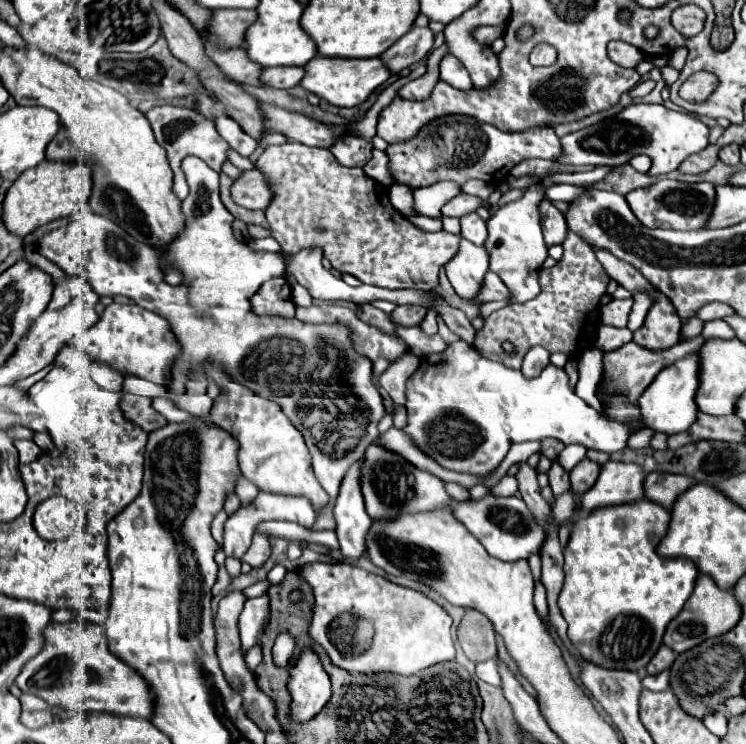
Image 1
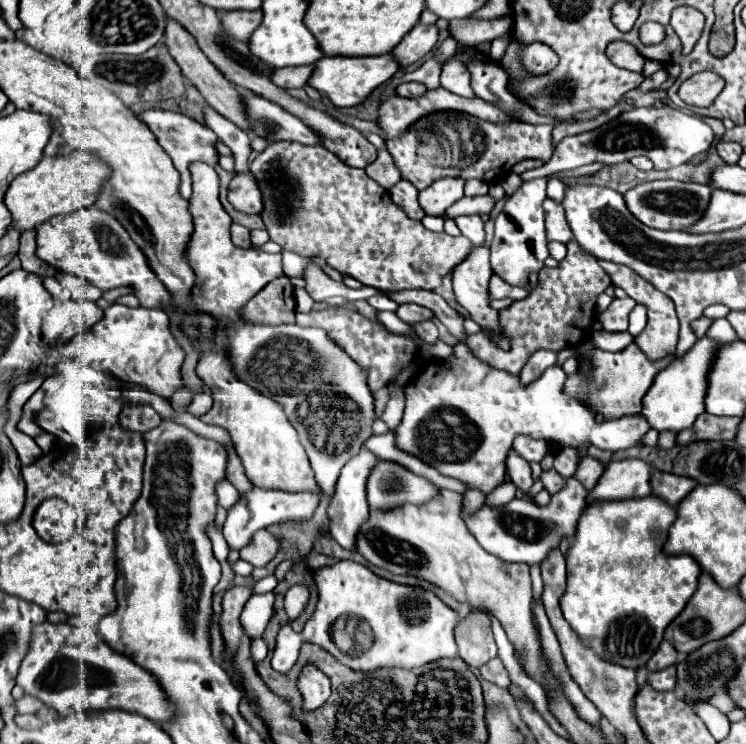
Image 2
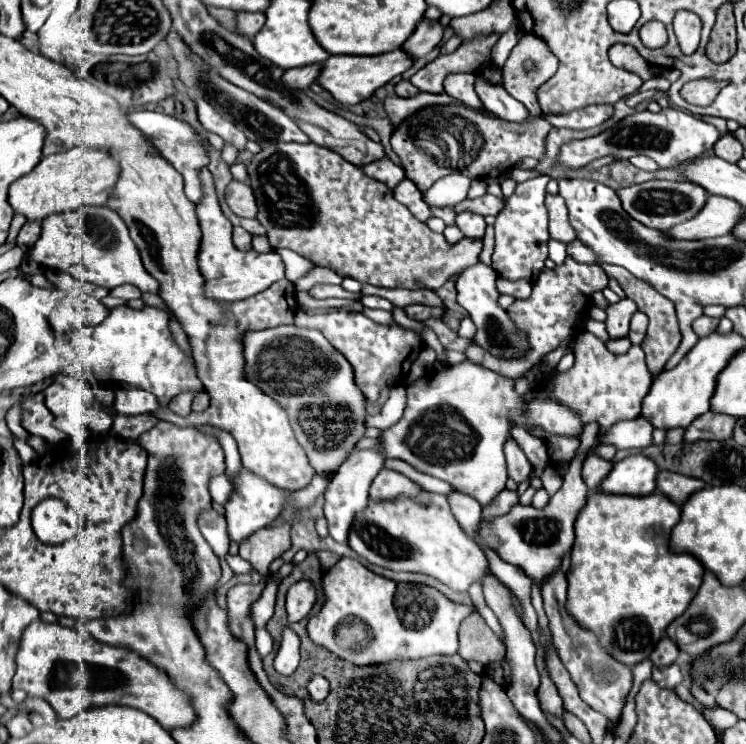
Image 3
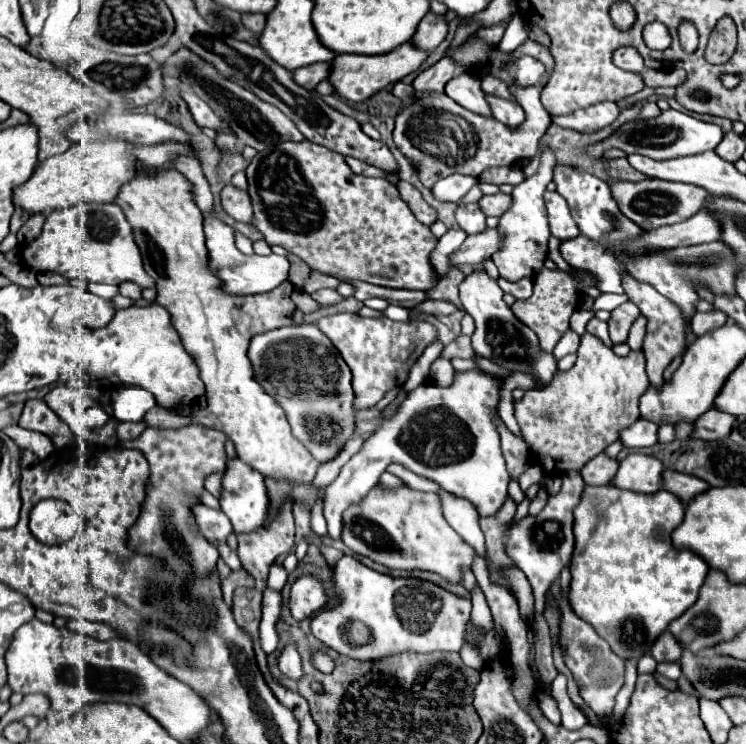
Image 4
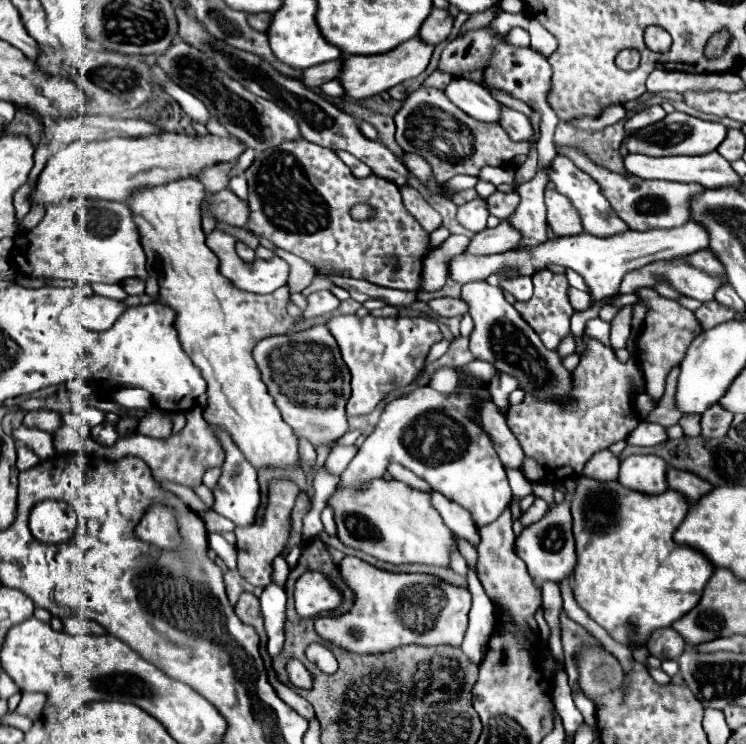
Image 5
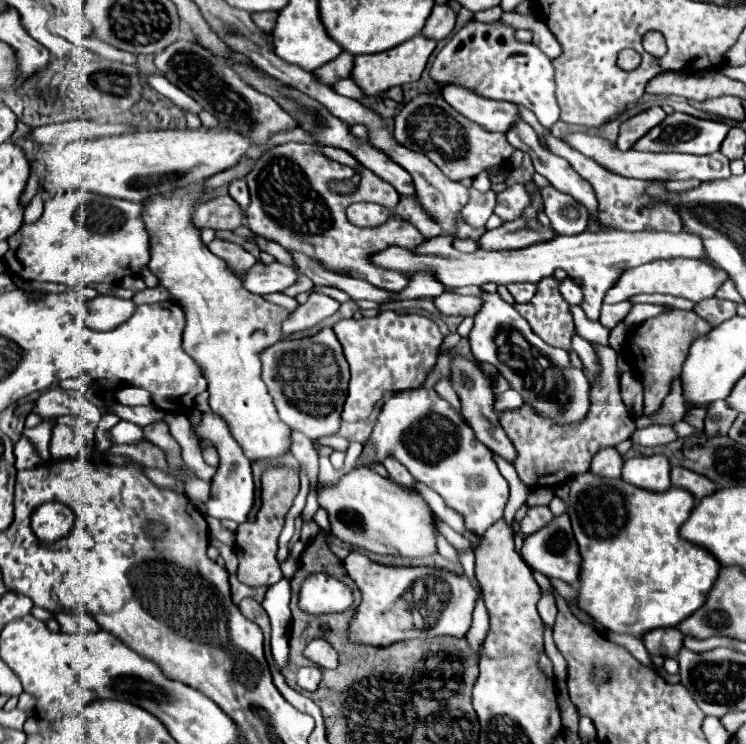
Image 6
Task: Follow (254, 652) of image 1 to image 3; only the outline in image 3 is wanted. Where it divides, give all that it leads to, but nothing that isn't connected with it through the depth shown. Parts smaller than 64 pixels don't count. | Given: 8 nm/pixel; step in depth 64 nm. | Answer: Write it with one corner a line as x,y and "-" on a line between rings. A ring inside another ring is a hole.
266,626
258,628
258,630
256,630
256,648
258,648
260,656
270,654
270,652
272,652
272,646
274,646
274,640
272,640
270,632
266,630

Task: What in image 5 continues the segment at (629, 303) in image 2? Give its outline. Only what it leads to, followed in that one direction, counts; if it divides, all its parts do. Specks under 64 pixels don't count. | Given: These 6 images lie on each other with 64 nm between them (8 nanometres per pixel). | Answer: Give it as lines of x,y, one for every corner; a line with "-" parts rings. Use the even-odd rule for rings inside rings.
624,306
622,312
612,320
612,332
610,332
610,344
614,350
624,348
626,340
630,338
630,316
632,316
632,306

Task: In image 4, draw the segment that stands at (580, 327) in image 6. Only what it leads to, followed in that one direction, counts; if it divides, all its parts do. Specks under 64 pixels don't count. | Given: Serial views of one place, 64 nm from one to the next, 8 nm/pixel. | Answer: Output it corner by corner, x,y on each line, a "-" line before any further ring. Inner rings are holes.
592,318
592,320
588,322
588,326
586,326
586,332
598,336
606,346
612,346
612,340
610,340
610,336
608,336
608,324
606,324
606,322
602,322
602,320
598,320
598,318

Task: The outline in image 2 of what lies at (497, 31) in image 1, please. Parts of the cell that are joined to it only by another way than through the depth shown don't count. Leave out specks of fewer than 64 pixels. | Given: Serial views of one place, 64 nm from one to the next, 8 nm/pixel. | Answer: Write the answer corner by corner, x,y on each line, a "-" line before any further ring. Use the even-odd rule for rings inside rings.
508,12
498,20
474,20
474,18
452,20
450,32
458,38
458,42
464,42
468,46
492,42
494,38
512,32
512,14

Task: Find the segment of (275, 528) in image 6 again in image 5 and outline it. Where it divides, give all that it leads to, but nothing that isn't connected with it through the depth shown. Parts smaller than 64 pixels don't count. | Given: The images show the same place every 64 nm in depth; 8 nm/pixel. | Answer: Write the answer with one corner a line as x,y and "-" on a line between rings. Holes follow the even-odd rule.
270,480
268,484
268,504
262,514
262,520
246,526
236,528
236,550
238,550
238,572
244,580
260,580
260,586
268,586
272,582
272,560
284,552
286,542
290,538
288,530
288,516
294,508
296,496
300,488
292,480

